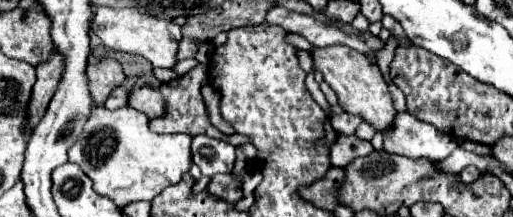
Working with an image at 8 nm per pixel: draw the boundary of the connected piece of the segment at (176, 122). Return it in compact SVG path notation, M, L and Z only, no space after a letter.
M198 63L198 65L196 65L194 69L190 69L186 75L176 77L176 79L172 79L172 81L168 81L168 83L162 83L158 89L160 89L160 93L162 93L162 97L164 97L164 103L166 103L164 115L150 119L150 121L148 121L148 129L150 129L152 133L160 133L160 135L162 135L162 133L188 133L188 135L194 137L194 135L198 135L198 133L204 133L204 135L208 135L209 137L222 139L235 147L242 143L250 143L250 137L246 135L235 133L228 136L212 127L212 123L208 121L208 113L206 113L206 107L204 107L200 89L198 89L198 81L206 81L206 77L208 77L206 65L204 65L204 63Z

